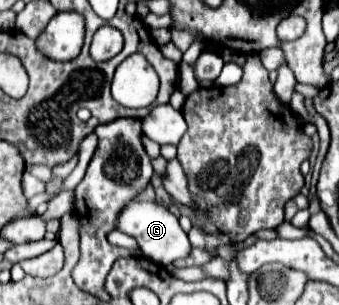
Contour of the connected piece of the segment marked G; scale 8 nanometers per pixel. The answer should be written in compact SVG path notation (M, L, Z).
M132 199L118 215L118 223L116 229L134 237L138 247L142 249L144 257L158 263L158 265L170 265L176 259L182 259L190 253L192 245L188 241L188 235L182 231L182 227L178 225L178 219L162 205L158 205L156 201L138 201Z

